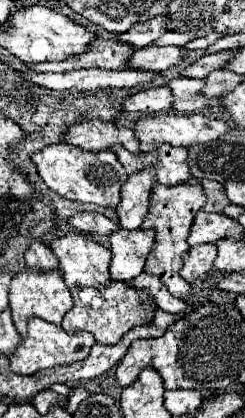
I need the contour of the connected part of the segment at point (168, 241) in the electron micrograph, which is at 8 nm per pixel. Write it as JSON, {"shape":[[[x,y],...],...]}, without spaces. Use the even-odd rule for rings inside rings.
{"shape":[[[192,179],[190,183],[174,185],[174,187],[164,187],[158,183],[152,191],[150,213],[146,219],[148,219],[148,223],[152,223],[152,227],[156,231],[156,243],[154,243],[154,251],[148,255],[144,273],[156,275],[168,287],[168,291],[178,299],[188,299],[192,293],[190,283],[180,277],[180,269],[184,265],[182,255],[190,249],[190,245],[186,243],[186,239],[190,235],[190,227],[194,223],[196,213],[204,207],[204,203],[206,203],[206,195],[202,191],[202,185],[198,179]]]}

